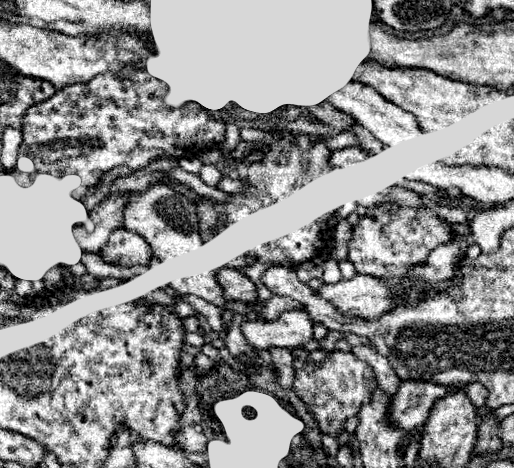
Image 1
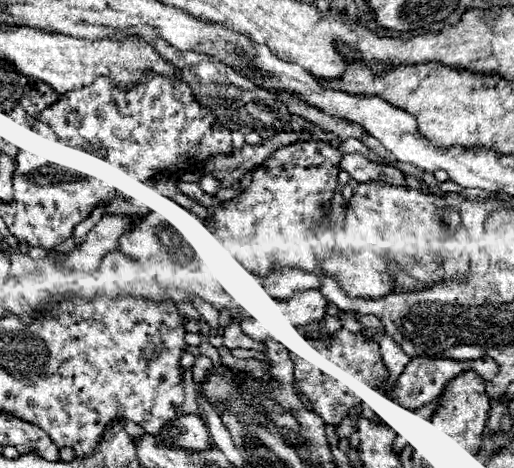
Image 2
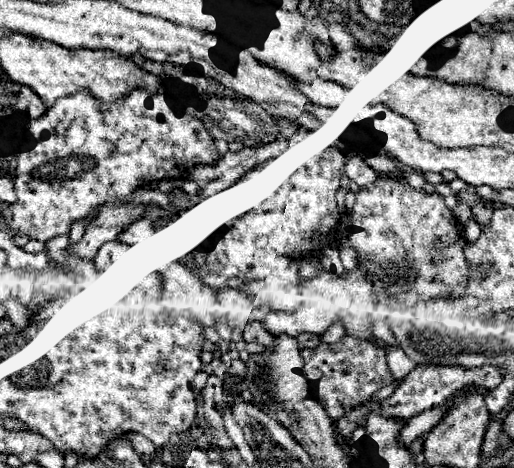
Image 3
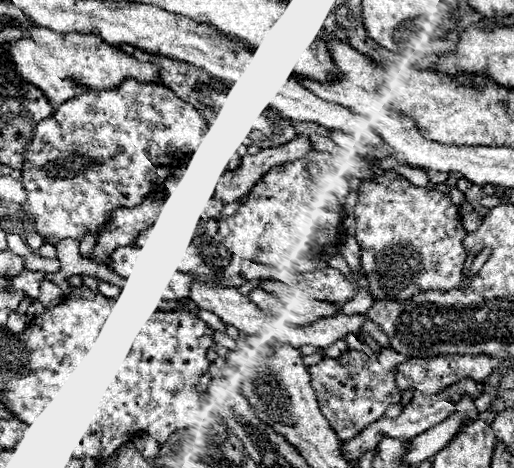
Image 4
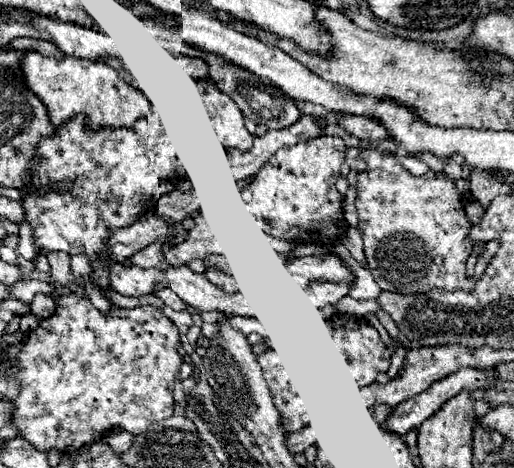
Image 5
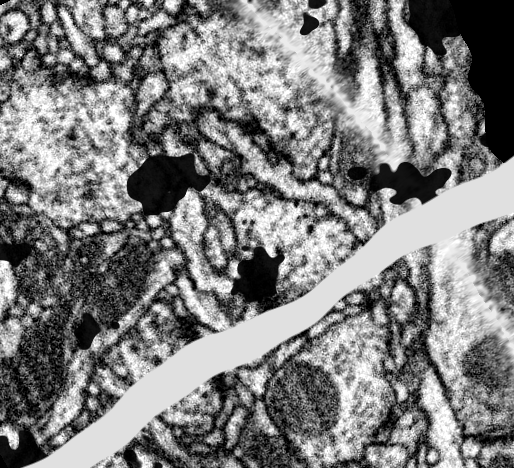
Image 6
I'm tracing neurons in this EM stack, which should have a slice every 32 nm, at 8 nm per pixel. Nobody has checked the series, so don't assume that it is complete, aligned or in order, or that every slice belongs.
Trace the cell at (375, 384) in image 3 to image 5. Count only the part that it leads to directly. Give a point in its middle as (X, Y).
(349, 352)

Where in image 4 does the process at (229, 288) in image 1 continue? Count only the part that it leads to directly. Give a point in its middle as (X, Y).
(263, 299)

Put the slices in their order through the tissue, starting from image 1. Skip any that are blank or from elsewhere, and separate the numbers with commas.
1, 2, 3, 4, 5, 6

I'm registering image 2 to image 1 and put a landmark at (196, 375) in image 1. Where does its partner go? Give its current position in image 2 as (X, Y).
(194, 371)

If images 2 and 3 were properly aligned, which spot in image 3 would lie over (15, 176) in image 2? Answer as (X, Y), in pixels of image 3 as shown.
(14, 174)

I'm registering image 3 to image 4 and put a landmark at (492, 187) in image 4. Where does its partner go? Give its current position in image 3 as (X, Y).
(487, 188)

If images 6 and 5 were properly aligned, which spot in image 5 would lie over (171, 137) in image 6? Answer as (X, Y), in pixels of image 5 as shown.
(123, 282)

